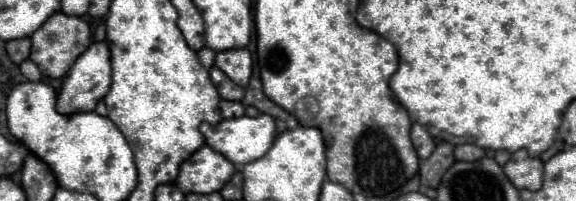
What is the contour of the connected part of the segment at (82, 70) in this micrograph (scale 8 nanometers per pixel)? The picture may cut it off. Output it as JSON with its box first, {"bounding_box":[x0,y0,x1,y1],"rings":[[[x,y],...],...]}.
{"bounding_box":[57,40,111,114],"rings":[[[107,40],[93,42],[91,48],[87,48],[87,52],[83,52],[83,56],[79,56],[79,60],[75,60],[75,64],[71,66],[71,72],[67,74],[63,88],[59,92],[57,110],[63,114],[95,110],[95,104],[101,98],[105,98],[105,94],[109,92],[109,86],[111,86],[111,50],[109,50],[109,44],[107,44]]]}

